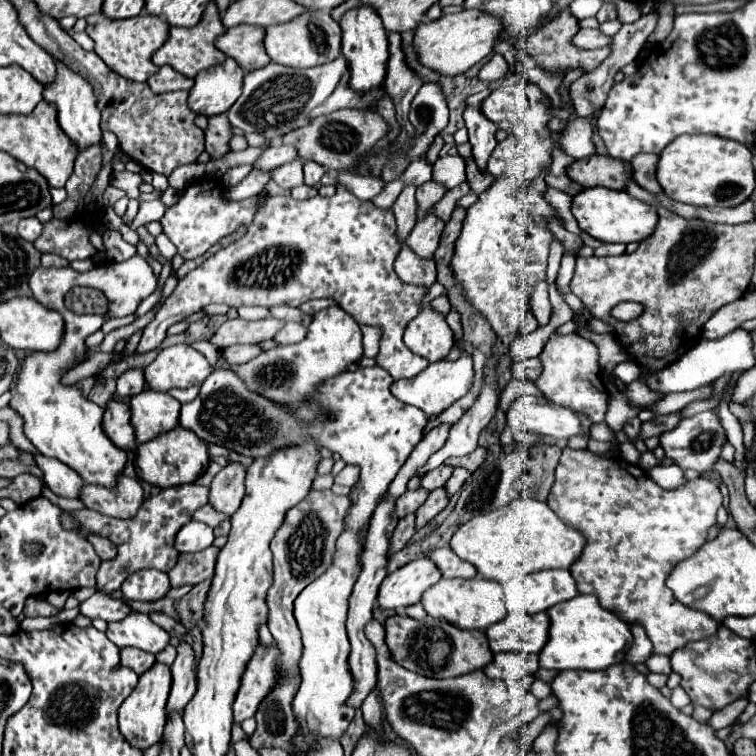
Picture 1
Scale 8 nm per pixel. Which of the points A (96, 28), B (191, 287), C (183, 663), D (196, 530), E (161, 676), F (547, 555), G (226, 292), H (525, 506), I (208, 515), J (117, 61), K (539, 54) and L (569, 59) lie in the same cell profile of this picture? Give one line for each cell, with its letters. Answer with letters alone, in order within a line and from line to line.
A J
B G
C
D
E
F H
I
K L

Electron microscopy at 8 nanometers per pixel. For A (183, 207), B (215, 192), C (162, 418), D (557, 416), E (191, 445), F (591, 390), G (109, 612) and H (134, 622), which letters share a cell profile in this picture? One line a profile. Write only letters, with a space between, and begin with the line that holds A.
A B
C
D
E
F
G
H

